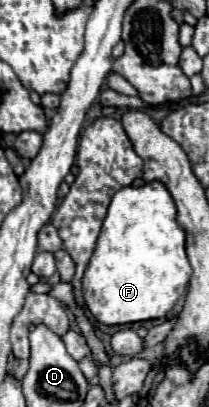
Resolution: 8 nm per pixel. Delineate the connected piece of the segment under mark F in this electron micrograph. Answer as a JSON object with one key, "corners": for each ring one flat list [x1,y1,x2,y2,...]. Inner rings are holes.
{"corners":[[149,182,149,184,137,186,137,188,135,186,127,186,127,188,121,188,119,192,115,192,115,196,113,196,113,200,109,204,109,210,107,210,107,216,105,216,103,228,101,228,101,234,97,238,95,252,93,252,93,256,91,256,91,260,89,260,87,268,85,268,83,280,81,280,85,306,95,316,97,322,107,324,107,326,115,326,115,324,133,324,133,322,143,322,143,320,165,318,167,312,175,306,175,302,185,294,187,284,189,284,189,278,191,278,191,266,189,266,189,260,187,260,187,254,185,254,185,232,179,228,175,216,177,216,177,210,175,210,173,198,171,198,171,194,167,192,167,188,161,182]]}

